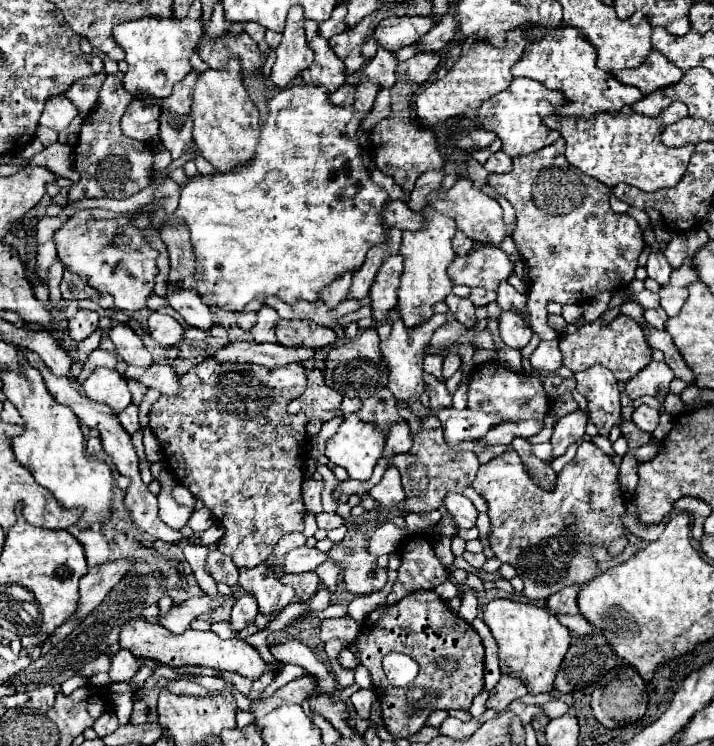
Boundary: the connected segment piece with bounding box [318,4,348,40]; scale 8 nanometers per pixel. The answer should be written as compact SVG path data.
M338 4L336 8L334 8L334 12L332 12L332 16L330 16L330 20L326 20L326 22L322 22L320 24L320 36L324 36L326 40L330 40L332 36L336 36L336 34L340 34L340 32L344 32L348 26L346 26L346 22L344 22L344 18L346 18L346 4Z

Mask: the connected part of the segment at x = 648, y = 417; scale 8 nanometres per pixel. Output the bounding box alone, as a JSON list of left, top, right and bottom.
[632,406,658,434]

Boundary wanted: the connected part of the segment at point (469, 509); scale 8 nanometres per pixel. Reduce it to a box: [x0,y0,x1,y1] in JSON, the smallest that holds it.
[444,494,478,528]

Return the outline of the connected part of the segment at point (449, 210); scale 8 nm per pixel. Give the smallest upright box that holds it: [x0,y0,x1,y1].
[426,176,506,246]

